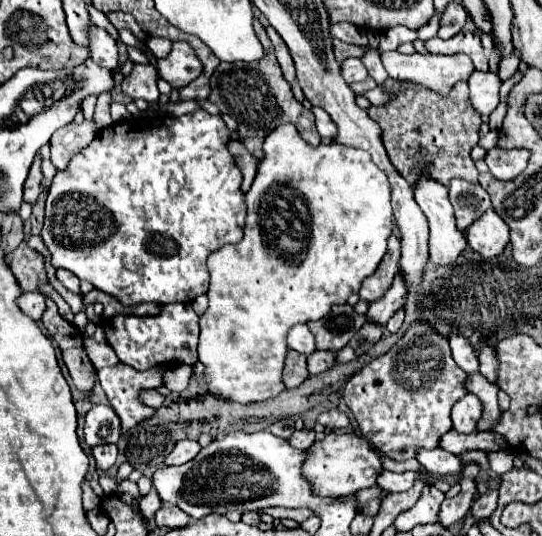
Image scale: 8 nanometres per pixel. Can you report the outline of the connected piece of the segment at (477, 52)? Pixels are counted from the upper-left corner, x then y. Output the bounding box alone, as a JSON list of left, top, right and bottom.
[425,31,488,72]

